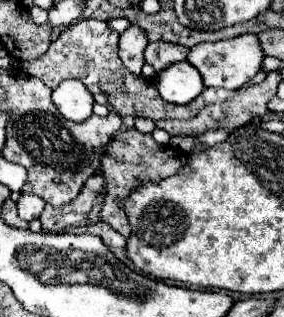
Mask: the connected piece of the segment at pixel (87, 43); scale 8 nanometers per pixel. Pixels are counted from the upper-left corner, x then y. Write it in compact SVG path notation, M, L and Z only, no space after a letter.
M81 20L73 26L67 28L67 32L63 32L63 36L59 36L49 52L45 52L39 60L31 60L31 62L21 62L21 70L27 74L33 74L37 78L41 78L51 90L55 90L59 86L59 82L67 80L67 78L77 78L81 80L87 90L91 94L105 94L109 104L113 106L113 110L121 116L147 116L153 120L187 120L187 118L195 118L199 114L201 108L215 104L215 102L225 102L229 98L233 98L239 92L245 92L247 86L253 86L261 80L265 80L267 72L259 72L249 84L237 88L237 90L219 90L219 88L205 88L193 102L185 104L185 106L177 106L171 102L161 100L157 88L151 82L145 82L145 78L141 76L133 76L123 62L117 56L117 44L119 44L119 34L115 34L107 22L103 20Z

